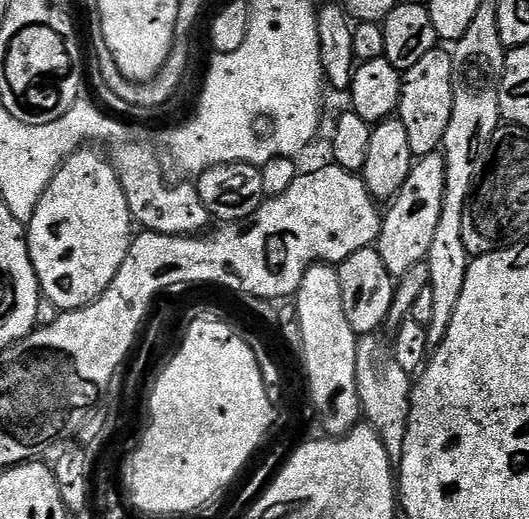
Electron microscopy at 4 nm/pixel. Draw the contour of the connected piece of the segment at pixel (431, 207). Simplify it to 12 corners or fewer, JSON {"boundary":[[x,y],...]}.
{"boundary":[[442,151],[420,156],[377,247],[400,278],[426,261],[445,199]]}

